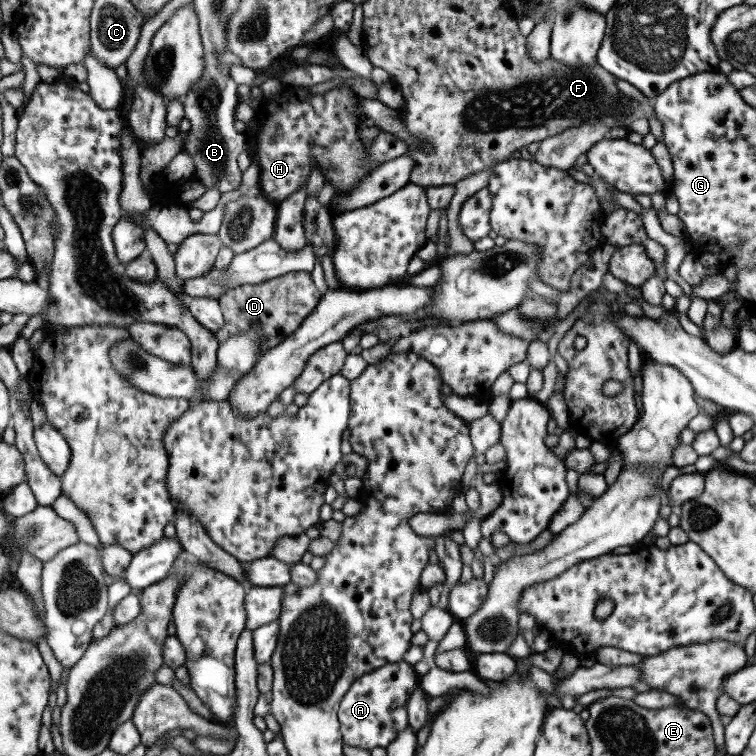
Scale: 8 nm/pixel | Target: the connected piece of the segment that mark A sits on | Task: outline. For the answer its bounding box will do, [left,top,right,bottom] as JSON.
[336,660,417,751]

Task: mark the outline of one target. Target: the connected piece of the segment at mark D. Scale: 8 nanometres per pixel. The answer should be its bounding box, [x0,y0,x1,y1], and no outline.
[215,271,321,352]

